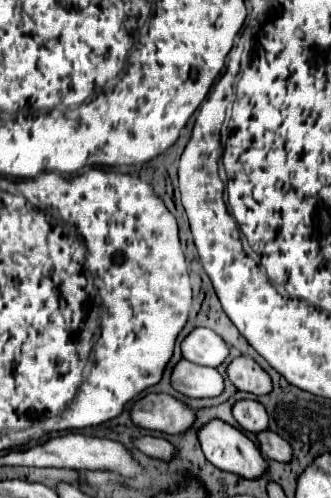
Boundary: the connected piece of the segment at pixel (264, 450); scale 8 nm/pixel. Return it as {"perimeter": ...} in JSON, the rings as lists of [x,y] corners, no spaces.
{"perimeter":[[[269,430],[257,432],[255,436],[259,440],[259,450],[263,456],[277,460],[277,462],[291,460],[291,446],[281,436],[277,436],[275,432],[269,432]]]}

